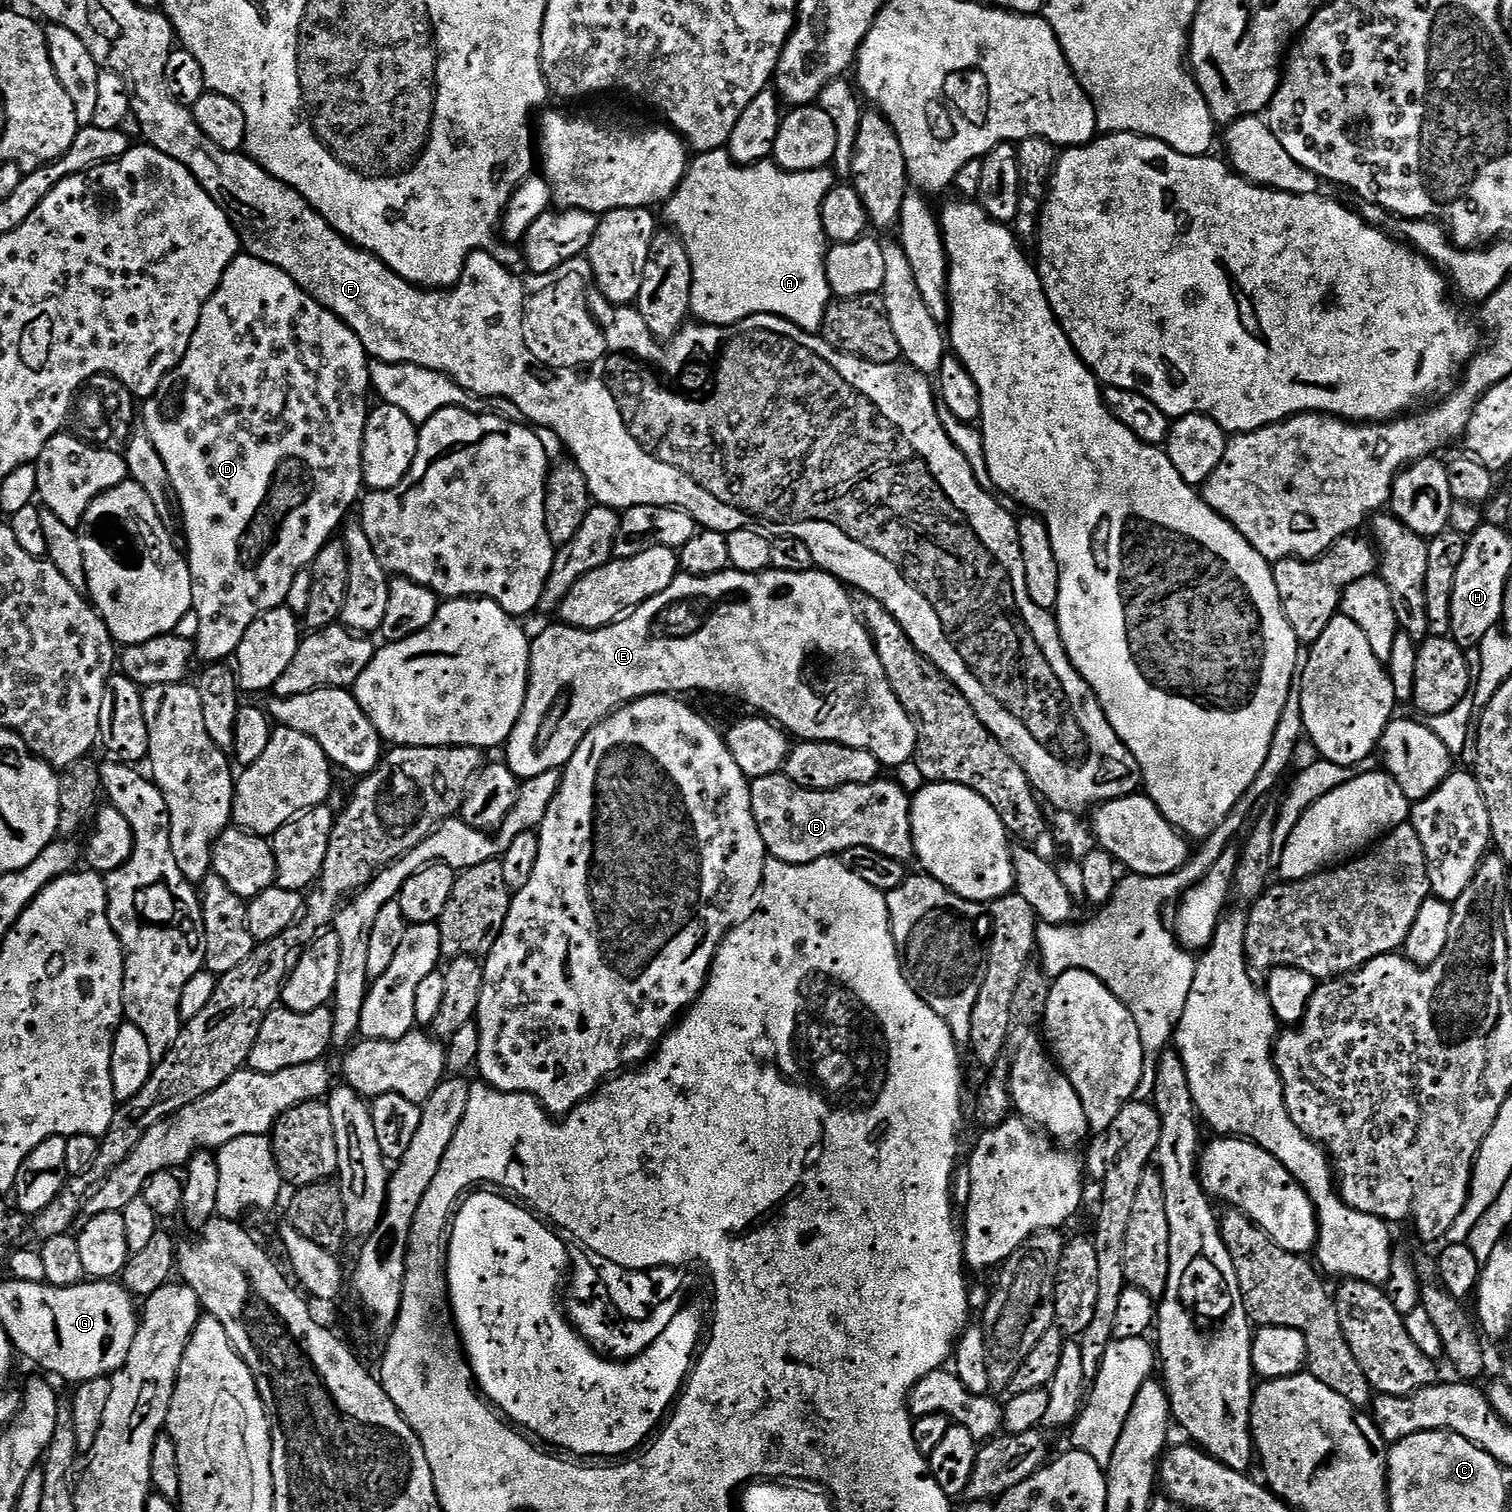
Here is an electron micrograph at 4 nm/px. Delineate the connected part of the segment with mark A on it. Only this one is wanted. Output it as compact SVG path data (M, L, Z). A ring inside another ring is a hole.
M716 152L699 153L689 163L676 193L662 208L690 258L691 315L708 326L735 326L750 316L778 316L803 332L819 333L833 299L824 269L826 237L820 217L824 197L834 187L833 173L828 170L786 172L775 162L761 162L729 166L721 176L716 176L716 158Z

